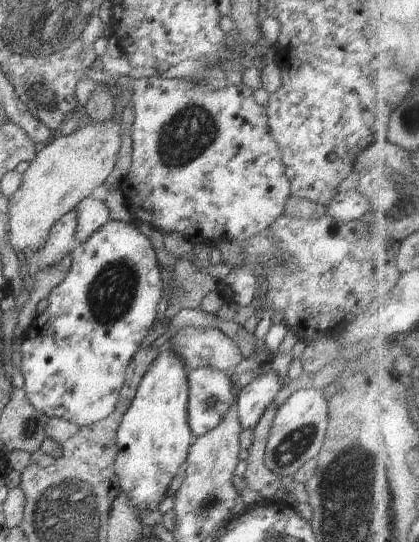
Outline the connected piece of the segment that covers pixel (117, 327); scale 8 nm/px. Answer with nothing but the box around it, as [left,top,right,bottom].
[20,220,166,427]

